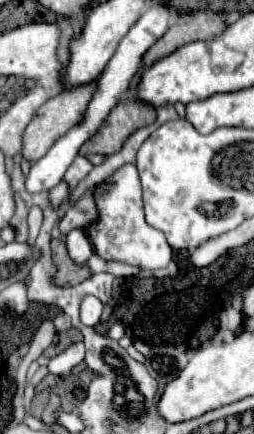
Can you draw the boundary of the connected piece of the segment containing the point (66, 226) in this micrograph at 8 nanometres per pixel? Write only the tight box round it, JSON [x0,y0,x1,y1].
[59,192,97,236]

